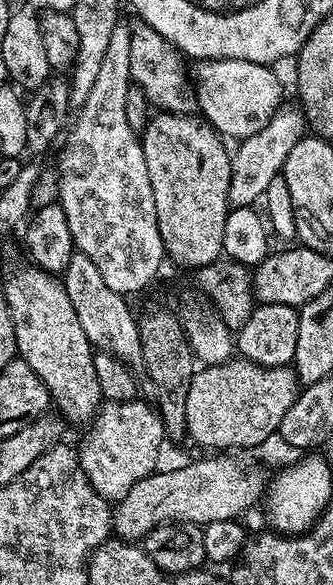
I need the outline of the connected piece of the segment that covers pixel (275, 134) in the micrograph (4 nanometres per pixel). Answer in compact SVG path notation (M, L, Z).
M281 106L262 130L243 138L237 144L237 151L235 149L231 154L231 189L228 192L231 208L253 206L256 201L263 198L265 189L272 179L283 172L286 157L294 149L296 142L306 135L308 129L304 111L297 106L294 107Z

